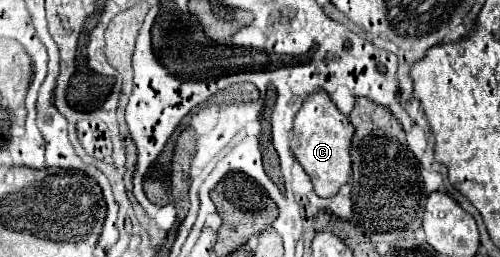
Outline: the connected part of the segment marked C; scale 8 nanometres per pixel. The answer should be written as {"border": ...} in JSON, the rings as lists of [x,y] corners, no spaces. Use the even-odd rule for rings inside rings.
{"border":[[[325,91],[309,95],[295,117],[291,151],[311,177],[315,193],[319,197],[335,197],[337,191],[351,181],[351,137],[353,125],[345,115],[339,113],[335,103]]]}

